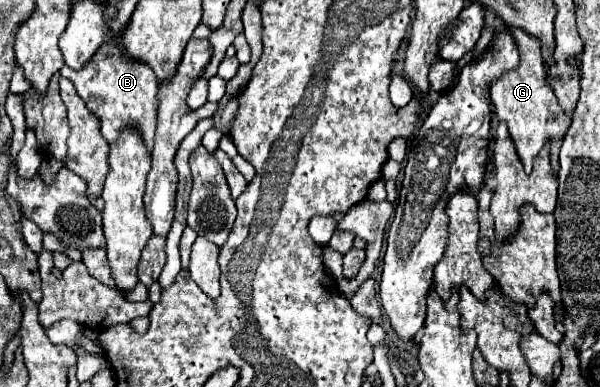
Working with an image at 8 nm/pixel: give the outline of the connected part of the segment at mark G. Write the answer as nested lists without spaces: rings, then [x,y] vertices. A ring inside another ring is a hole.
[[[511,28],[511,34],[517,40],[519,46],[519,54],[521,54],[521,62],[519,68],[513,72],[503,74],[501,78],[497,78],[491,84],[491,104],[495,108],[495,114],[501,122],[507,124],[509,134],[513,138],[513,144],[517,148],[517,154],[523,162],[523,168],[527,172],[531,172],[533,160],[539,154],[539,150],[549,144],[551,146],[551,168],[553,172],[559,170],[559,148],[561,148],[561,140],[571,124],[571,116],[565,114],[561,110],[561,106],[557,104],[557,98],[553,96],[551,88],[547,86],[547,76],[545,76],[545,68],[543,68],[543,56],[541,56],[541,44],[537,38],[525,34],[519,28]]]

